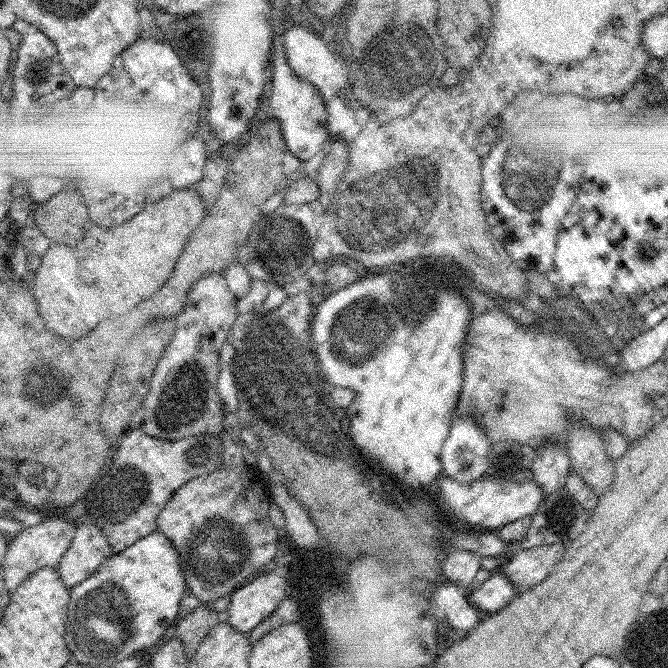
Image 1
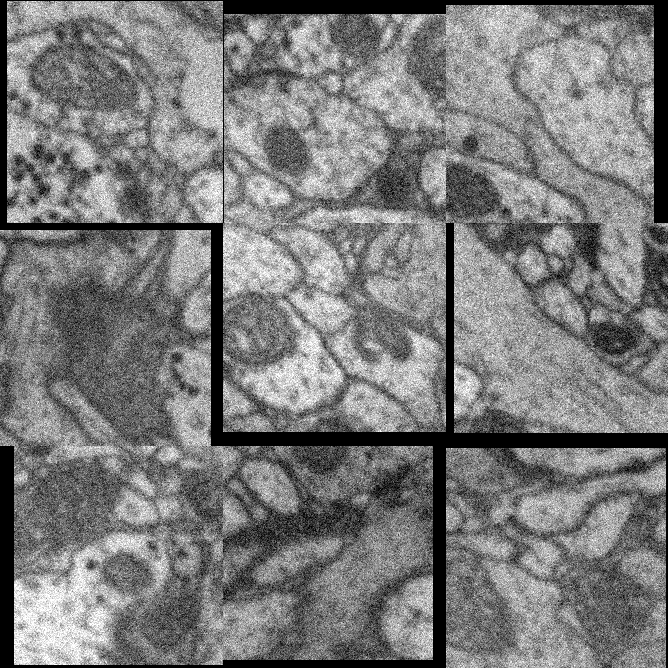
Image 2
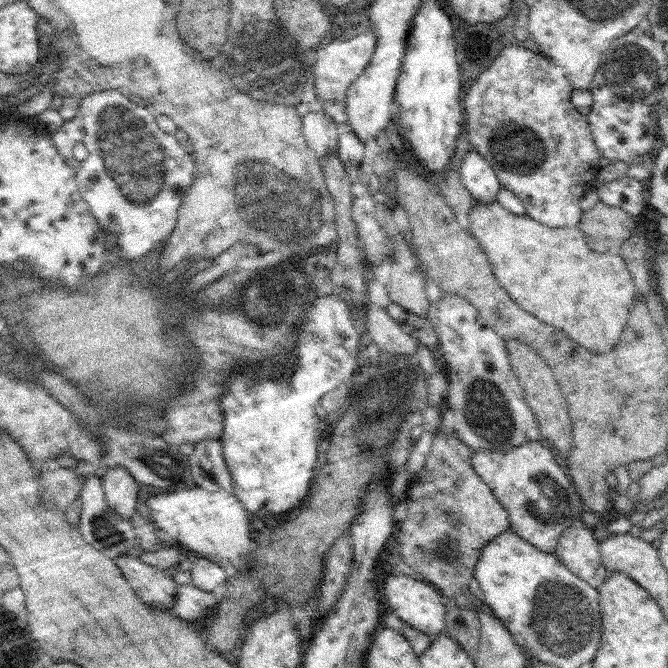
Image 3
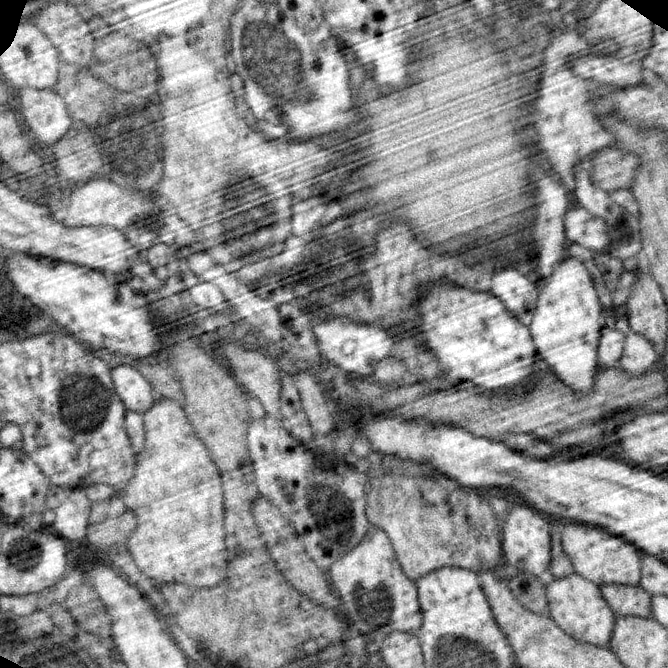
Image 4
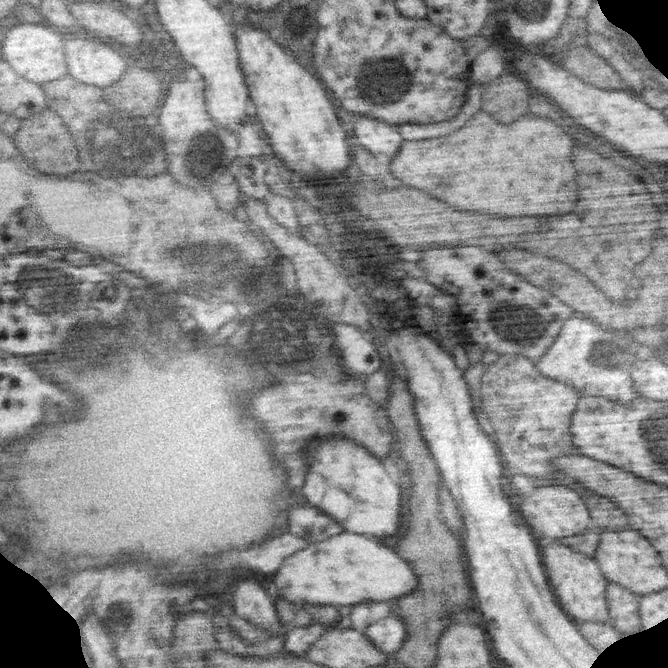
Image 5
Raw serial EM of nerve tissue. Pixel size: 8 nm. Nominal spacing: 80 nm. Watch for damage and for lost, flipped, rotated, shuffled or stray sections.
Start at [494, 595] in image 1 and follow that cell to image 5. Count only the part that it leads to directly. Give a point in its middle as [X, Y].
[388, 635]

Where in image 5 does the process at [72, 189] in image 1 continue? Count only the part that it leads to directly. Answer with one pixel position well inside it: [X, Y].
[505, 99]

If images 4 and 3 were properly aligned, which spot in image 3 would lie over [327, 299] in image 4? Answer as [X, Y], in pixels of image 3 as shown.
[306, 311]

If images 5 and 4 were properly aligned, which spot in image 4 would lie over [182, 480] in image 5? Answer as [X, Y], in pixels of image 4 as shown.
[468, 172]

